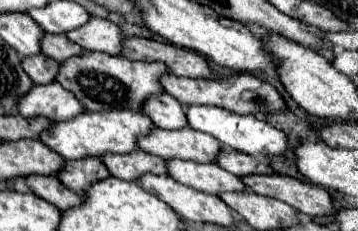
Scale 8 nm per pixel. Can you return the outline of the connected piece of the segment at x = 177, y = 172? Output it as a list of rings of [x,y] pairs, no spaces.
[[[167,160],[169,176],[189,188],[221,194],[221,192],[247,192],[247,186],[239,176],[223,170],[217,164],[197,164],[189,160]]]

